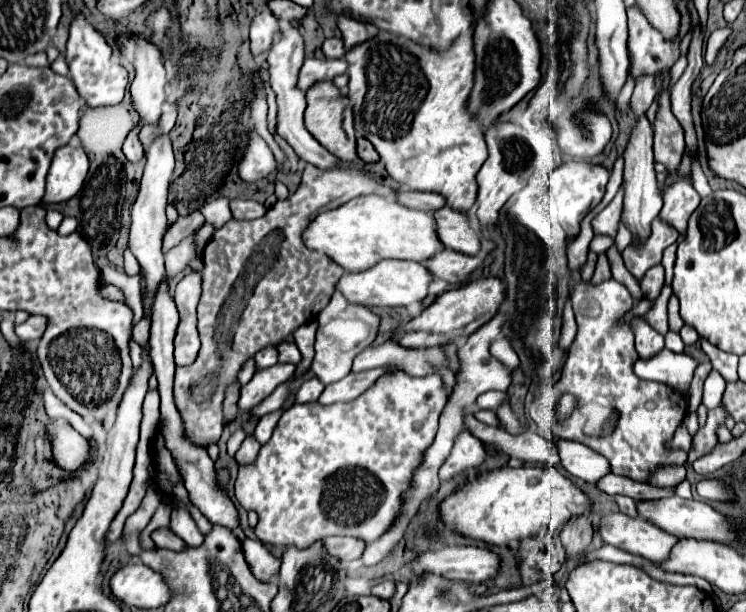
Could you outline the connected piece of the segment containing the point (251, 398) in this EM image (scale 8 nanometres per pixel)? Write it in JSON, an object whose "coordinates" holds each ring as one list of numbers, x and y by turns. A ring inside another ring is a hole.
{"coordinates":[[276,363,274,367,266,371,254,373,254,377,240,389,240,399,238,399,238,409,244,415,250,415,250,411,260,405,280,383,288,381,294,375,294,365,282,365]]}

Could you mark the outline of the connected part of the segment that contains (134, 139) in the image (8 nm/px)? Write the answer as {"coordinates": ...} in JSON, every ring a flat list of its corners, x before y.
{"coordinates":[[140,125,134,131,130,131,130,135,124,141,124,155,130,163,138,163,138,161,144,159,144,149,138,141,138,129,140,129]]}

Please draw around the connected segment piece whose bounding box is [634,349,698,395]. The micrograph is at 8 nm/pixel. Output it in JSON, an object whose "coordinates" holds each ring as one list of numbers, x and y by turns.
{"coordinates":[[662,349,658,355,650,359,638,359,634,363,634,373,642,379,658,381,668,387,674,387,684,395,690,387,696,367,698,367,698,361,692,359,690,355]]}

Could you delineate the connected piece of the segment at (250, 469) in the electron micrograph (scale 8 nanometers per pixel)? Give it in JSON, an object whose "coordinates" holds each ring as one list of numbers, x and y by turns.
{"coordinates":[[392,371,392,373,382,375,370,389,366,389,354,401,334,403,334,405,320,405,320,403,298,405,298,403,294,403,292,407,288,407,284,411,284,415,280,417,272,439,266,445,262,445,260,455,256,457,256,461,248,463,248,465,238,465,238,477,236,477,236,485,234,485,236,487,236,499,240,501,240,505,244,509,254,509,258,513,260,521,258,521,258,525,254,529,256,537,260,541,264,541,266,545,296,545,296,547,308,547,316,539,330,537,330,535,360,537,366,543,378,539,390,527,390,523,396,519,396,511,400,509,400,495,410,485,412,471,418,467,418,461,422,459,424,449,434,441,436,429,438,429,438,419,442,415,442,409,446,407,446,401,448,401,448,389,446,389,446,385,444,385,440,375,412,377,406,371]]}

